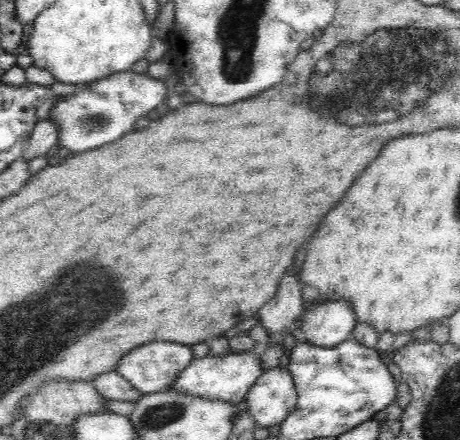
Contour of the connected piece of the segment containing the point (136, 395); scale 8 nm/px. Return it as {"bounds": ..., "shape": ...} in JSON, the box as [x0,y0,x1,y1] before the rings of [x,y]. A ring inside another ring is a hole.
{"bounds":[91,370,143,403],"shape":[[[117,370],[103,373],[91,383],[98,390],[98,393],[102,395],[102,398],[110,401],[136,403],[143,395],[133,385],[130,385]]]}

